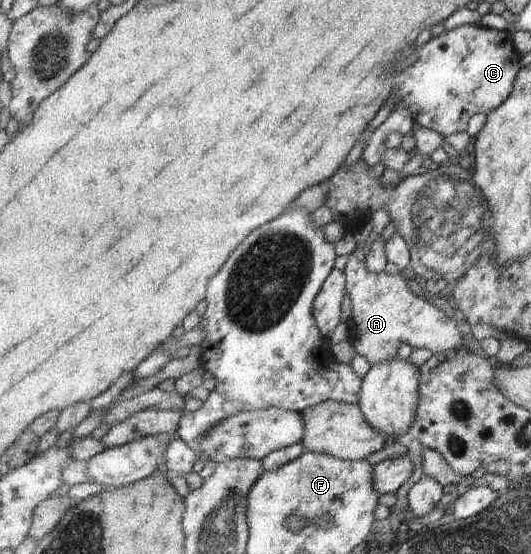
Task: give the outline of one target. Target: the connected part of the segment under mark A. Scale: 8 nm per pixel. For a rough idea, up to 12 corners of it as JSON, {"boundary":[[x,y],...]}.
{"boundary":[[354,252],[344,272],[355,350],[370,365],[402,343],[455,348],[446,319],[408,276],[367,269]]}

